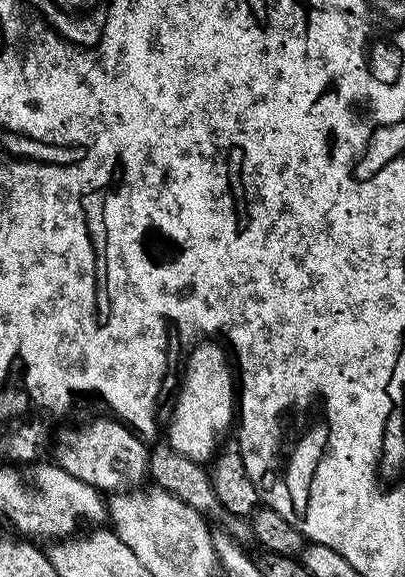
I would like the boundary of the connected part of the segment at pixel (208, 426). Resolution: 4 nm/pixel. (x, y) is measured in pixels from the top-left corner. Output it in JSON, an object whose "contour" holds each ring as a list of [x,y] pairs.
{"contour":[[[199,342],[203,343],[186,352],[183,384],[175,395],[175,408],[172,409],[171,420],[167,423],[165,443],[177,453],[203,465],[219,450],[224,438],[222,435],[230,427],[232,430],[233,420],[237,415],[237,383],[233,378],[228,352],[218,342]]]}

